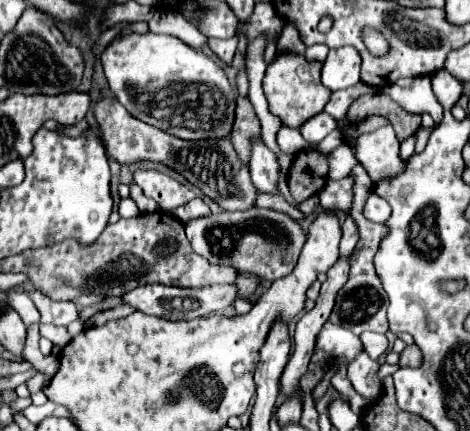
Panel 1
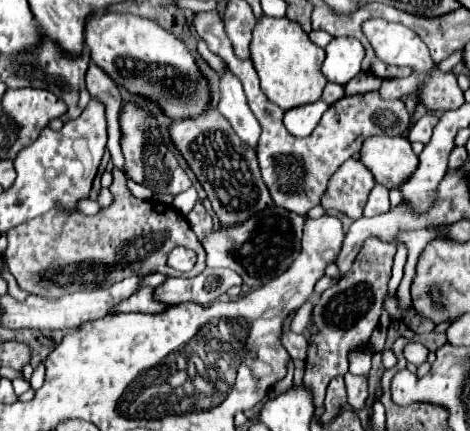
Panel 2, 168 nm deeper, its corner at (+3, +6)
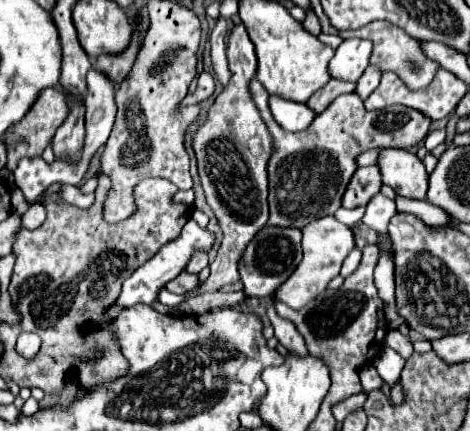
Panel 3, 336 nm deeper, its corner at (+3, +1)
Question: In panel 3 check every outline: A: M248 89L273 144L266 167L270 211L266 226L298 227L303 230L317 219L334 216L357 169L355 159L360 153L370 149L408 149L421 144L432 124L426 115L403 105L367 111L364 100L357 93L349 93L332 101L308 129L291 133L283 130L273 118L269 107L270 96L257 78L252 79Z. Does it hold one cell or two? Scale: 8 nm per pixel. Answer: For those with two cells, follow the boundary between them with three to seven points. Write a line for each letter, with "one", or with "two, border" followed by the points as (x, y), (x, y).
A: one

